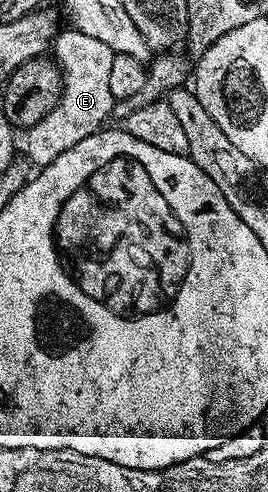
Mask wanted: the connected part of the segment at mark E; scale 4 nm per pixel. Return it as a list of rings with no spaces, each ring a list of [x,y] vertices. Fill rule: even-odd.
[[[58,31],[57,38],[51,45],[52,59],[63,73],[59,102],[55,106],[55,110],[51,110],[51,114],[47,114],[47,118],[40,120],[34,128],[24,129],[23,132],[23,136],[25,136],[23,156],[33,166],[44,166],[55,162],[55,158],[59,158],[59,154],[71,150],[71,146],[83,142],[83,138],[102,131],[103,125],[106,123],[104,120],[108,121],[113,114],[115,101],[111,94],[111,62],[115,54],[111,50],[111,46],[98,42],[95,38],[91,38],[82,32],[68,31]]]

